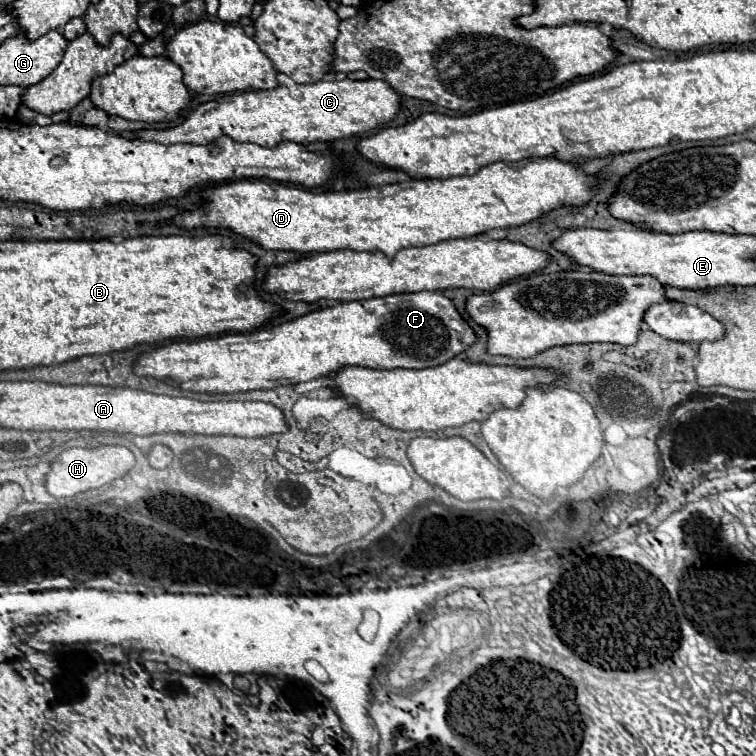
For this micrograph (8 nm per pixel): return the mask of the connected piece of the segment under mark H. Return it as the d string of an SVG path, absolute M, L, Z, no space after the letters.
M100 445L96 449L66 449L62 451L50 465L50 471L46 473L46 487L48 493L54 497L72 497L88 489L102 487L122 475L126 475L134 467L136 459L134 453L124 445Z

